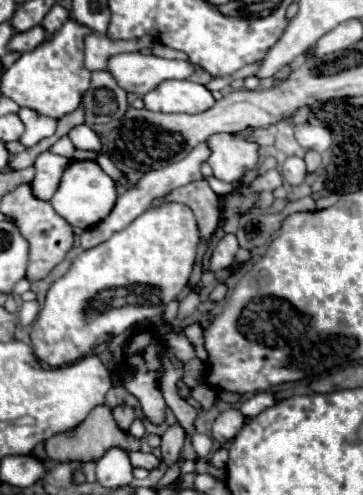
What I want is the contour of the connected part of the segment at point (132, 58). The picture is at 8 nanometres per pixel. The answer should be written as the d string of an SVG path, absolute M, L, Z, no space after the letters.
M122 53L108 59L106 71L116 77L116 83L126 93L142 97L166 79L186 79L194 71L194 65L142 53Z

